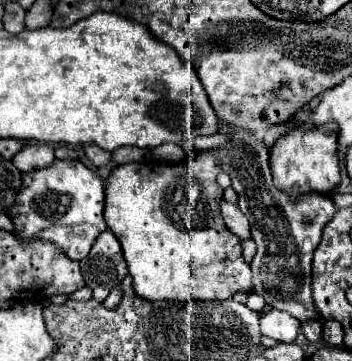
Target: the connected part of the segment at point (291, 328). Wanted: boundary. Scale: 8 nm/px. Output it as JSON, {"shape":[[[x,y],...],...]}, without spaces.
{"shape":[[[267,311],[261,317],[261,335],[275,339],[277,343],[295,343],[299,335],[299,321],[285,311]]]}

